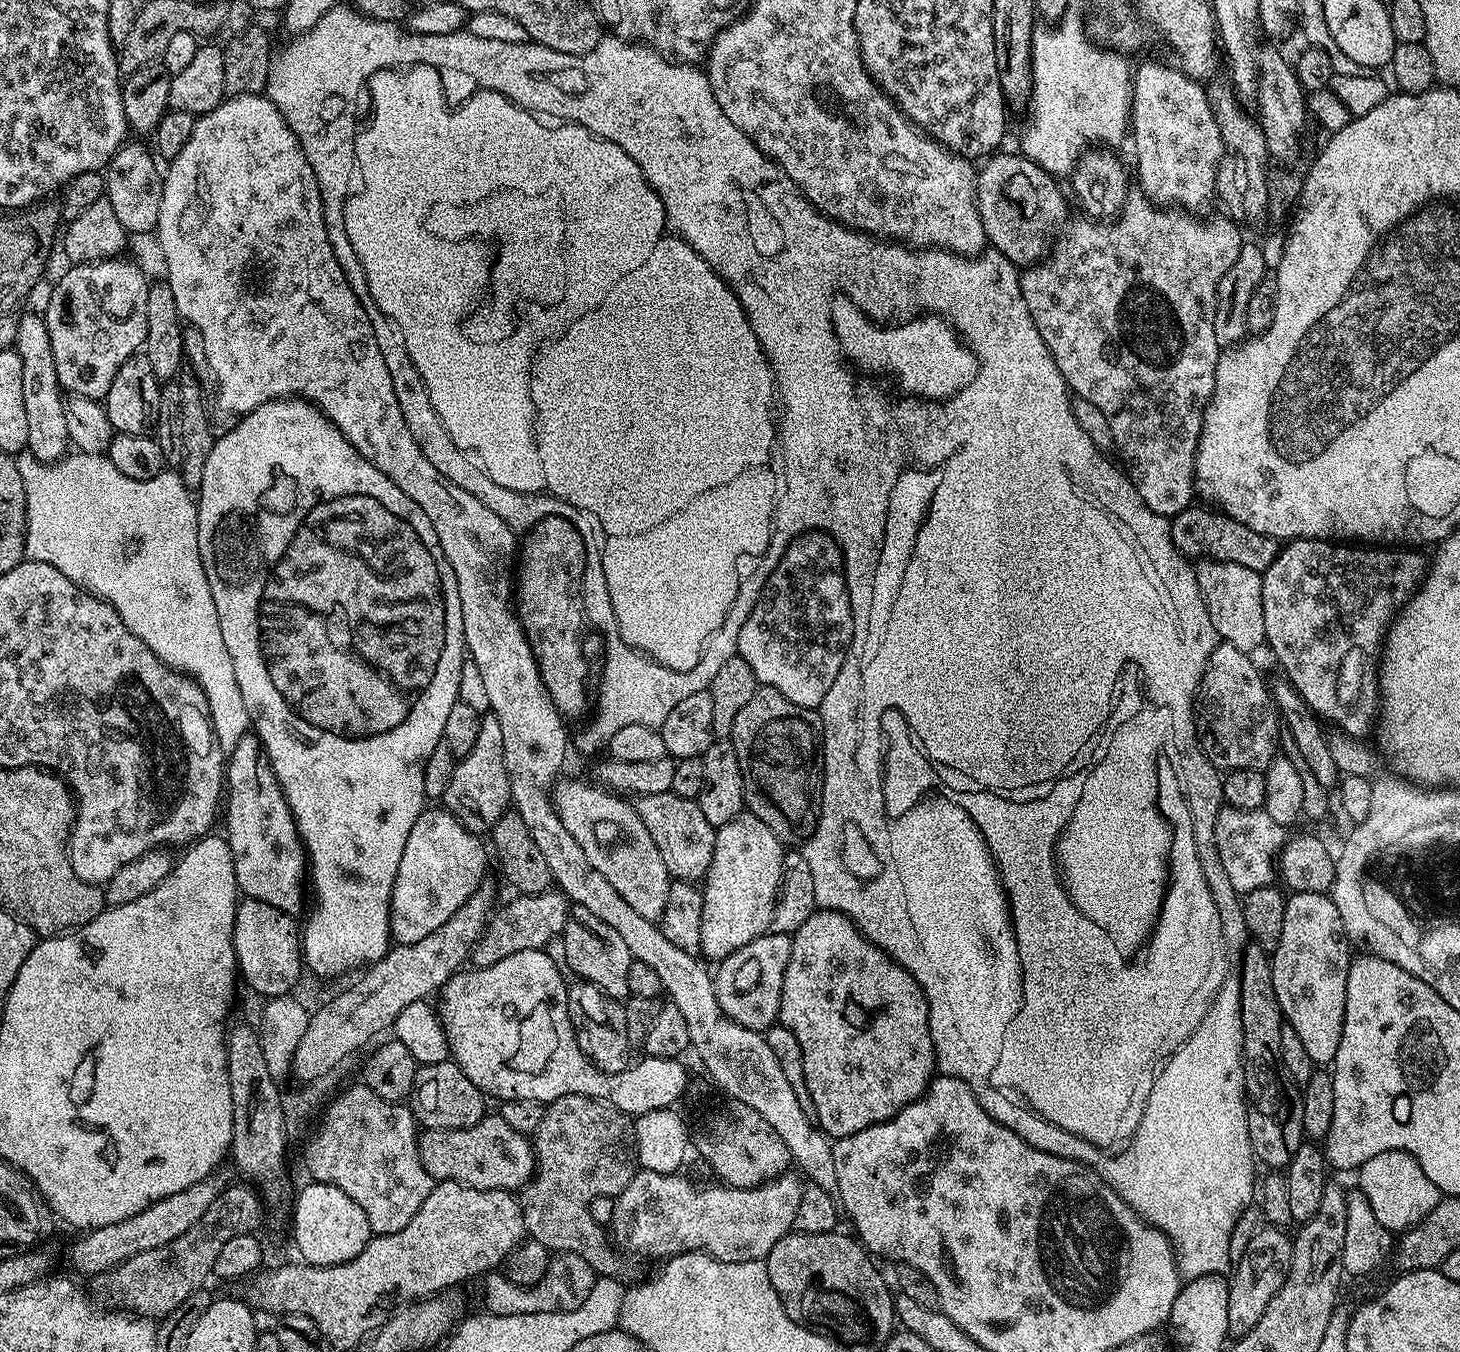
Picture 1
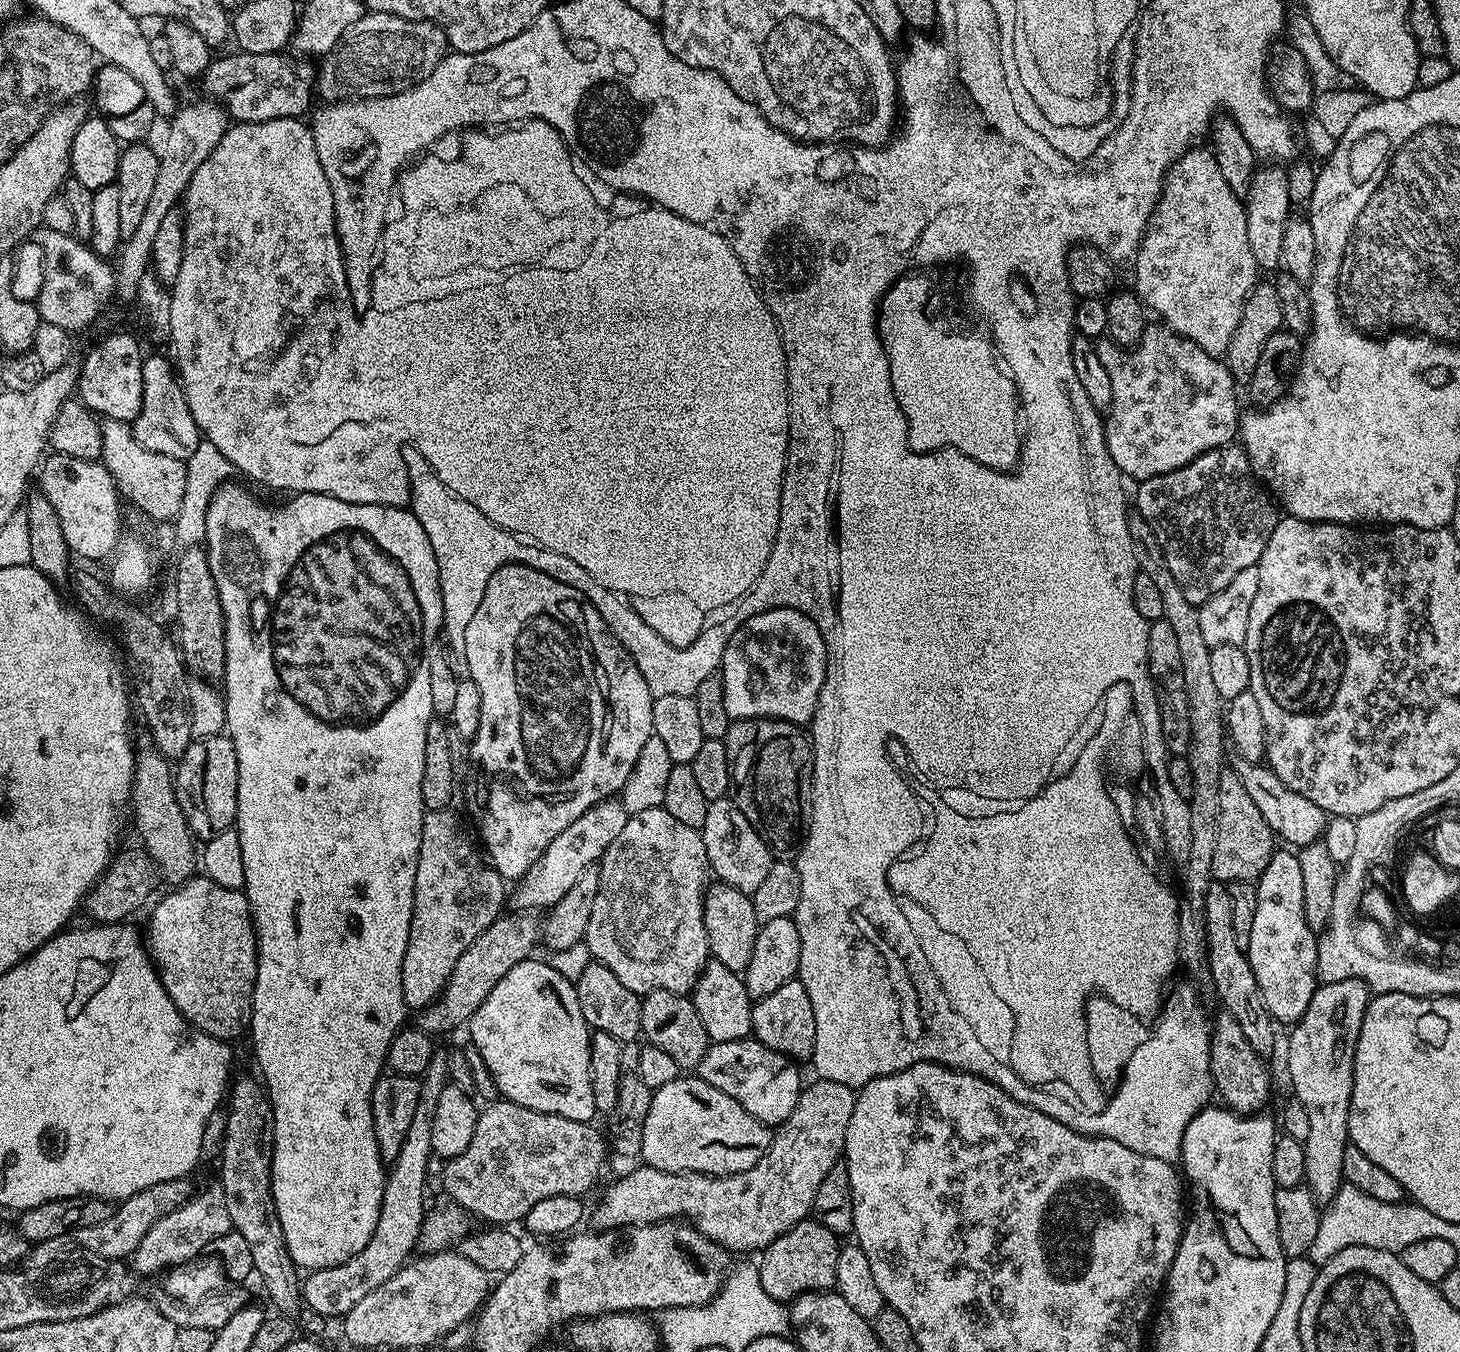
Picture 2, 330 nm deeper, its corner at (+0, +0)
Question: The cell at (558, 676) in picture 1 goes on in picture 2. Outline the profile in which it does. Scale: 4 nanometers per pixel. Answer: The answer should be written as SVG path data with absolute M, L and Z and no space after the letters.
M525 564L502 566L496 571L494 578L486 582L486 594L482 594L478 610L474 610L470 623L466 625L466 666L470 666L468 679L474 682L474 686L478 686L478 694L482 698L482 718L476 737L470 742L471 763L475 771L480 773L476 776L476 789L468 800L468 812L480 827L478 840L492 867L505 881L516 882L528 873L530 866L534 866L538 858L542 858L546 846L550 846L550 842L554 842L556 835L566 830L566 826L570 826L574 818L582 818L582 814L586 814L586 810L590 810L598 802L623 793L634 770L634 762L638 762L638 754L642 754L642 746L646 746L648 739L654 735L654 697L650 686L646 686L646 678L642 678L638 666L632 661L631 654L612 636L602 614L598 614L593 604L578 590L574 590L574 586L565 586L562 582L550 578L550 574L542 574Z

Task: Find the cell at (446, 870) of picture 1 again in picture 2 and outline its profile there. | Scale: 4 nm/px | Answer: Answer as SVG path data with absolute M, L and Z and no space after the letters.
M452 810L425 811L410 938L402 962L402 998L409 1009L423 1010L439 996L458 958L462 958L462 950L505 911L506 881L482 855L477 841L472 840Z

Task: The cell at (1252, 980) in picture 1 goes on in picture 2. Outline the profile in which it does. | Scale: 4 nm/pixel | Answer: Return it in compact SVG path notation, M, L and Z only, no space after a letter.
M1224 882L1209 883L1204 892L1204 928L1207 944L1209 973L1212 976L1212 987L1217 1001L1220 1000L1223 1011L1229 1012L1242 1026L1242 1034L1250 1041L1250 1046L1258 1055L1267 1057L1268 1051L1276 1044L1277 1025L1272 1015L1266 1010L1266 1002L1262 1002L1262 994L1258 990L1258 978L1254 978L1254 970L1250 970L1250 962L1245 948L1238 946L1238 937L1234 935L1234 918L1228 893L1228 884Z

